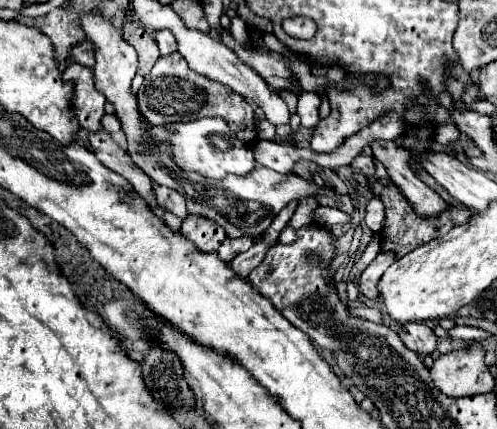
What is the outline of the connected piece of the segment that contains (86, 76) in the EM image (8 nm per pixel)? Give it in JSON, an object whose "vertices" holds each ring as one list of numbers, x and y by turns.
{"vertices":[[73,61,63,71,63,79,75,83,73,111,75,111,75,119,79,121,79,125,87,131,101,129,101,117,105,115,105,111,103,111,105,95,99,93,93,85,93,81,95,81,93,79,93,69]]}

